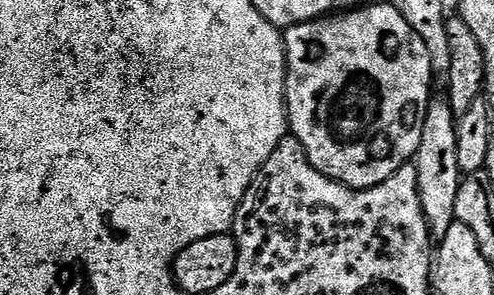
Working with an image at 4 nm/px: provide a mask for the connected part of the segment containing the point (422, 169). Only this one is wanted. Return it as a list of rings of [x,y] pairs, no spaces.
[[[432,96],[425,111],[425,127],[421,130],[421,147],[415,152],[414,166],[417,171],[417,191],[421,199],[421,211],[427,220],[427,226],[436,242],[445,239],[445,231],[455,221],[457,191],[461,174],[457,163],[457,127],[456,115],[446,96]]]

